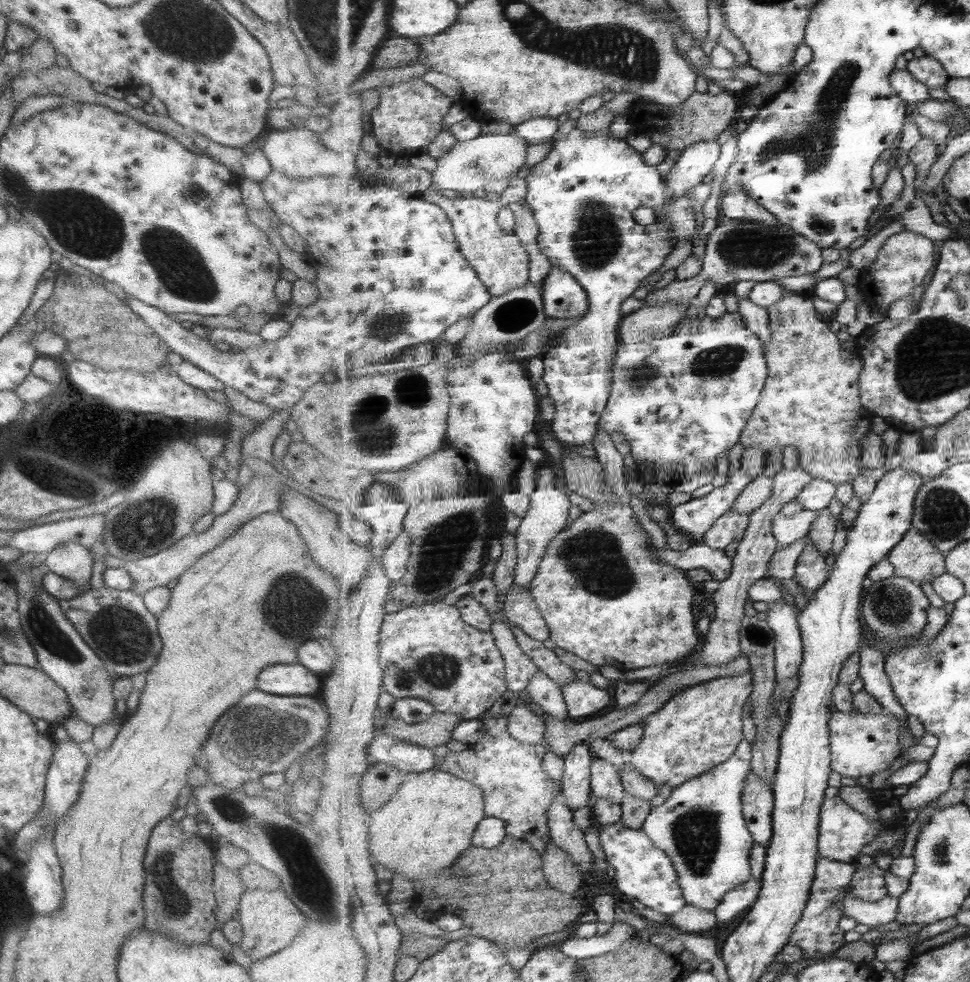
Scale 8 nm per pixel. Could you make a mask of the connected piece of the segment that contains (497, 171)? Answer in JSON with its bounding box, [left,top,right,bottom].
[432,134,530,195]

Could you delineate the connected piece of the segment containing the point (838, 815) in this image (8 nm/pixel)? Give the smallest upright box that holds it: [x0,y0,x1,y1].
[819,798,903,863]

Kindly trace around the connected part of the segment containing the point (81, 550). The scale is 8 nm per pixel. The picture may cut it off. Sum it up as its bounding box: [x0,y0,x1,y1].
[42,542,94,584]

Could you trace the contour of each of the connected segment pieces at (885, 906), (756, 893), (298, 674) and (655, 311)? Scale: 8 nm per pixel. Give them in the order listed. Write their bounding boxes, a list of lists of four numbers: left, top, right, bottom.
[[842,883,900,927],[715,877,762,924],[257,664,322,696],[620,303,689,344]]

